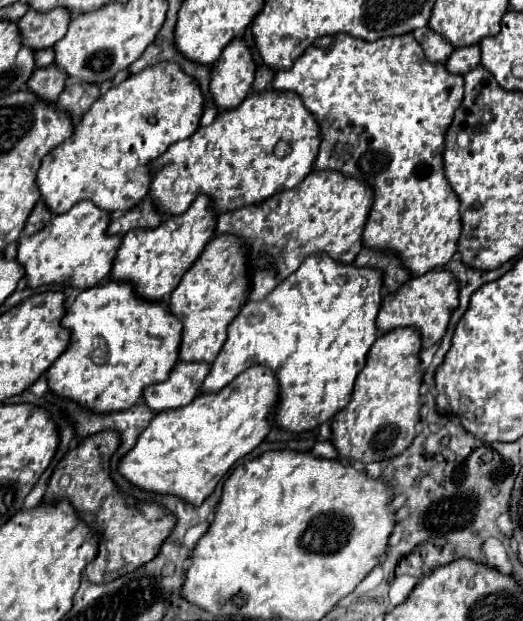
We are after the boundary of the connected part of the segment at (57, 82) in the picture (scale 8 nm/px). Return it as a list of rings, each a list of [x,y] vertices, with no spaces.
[[[50,65],[46,69],[36,69],[26,85],[42,101],[56,103],[58,95],[64,89],[64,81],[66,81],[64,73],[60,73],[60,69],[56,69],[56,65]]]

